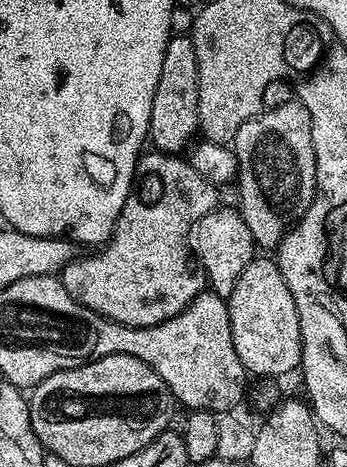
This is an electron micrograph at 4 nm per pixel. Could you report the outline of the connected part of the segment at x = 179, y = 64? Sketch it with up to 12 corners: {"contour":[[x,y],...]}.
{"contour":[[173,35],[150,107],[150,141],[176,155],[199,127],[198,59]]}

